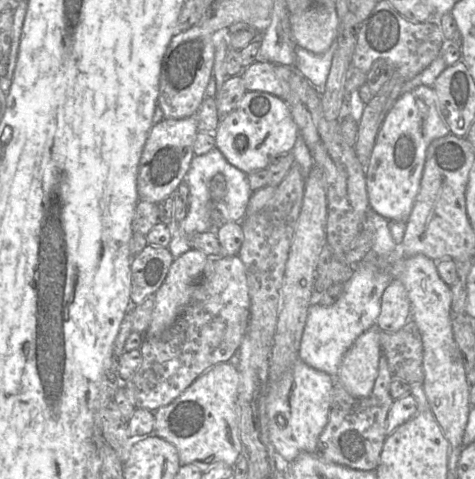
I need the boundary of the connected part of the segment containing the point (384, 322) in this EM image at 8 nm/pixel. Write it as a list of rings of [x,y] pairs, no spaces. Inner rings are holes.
[[[393,278],[381,299],[377,325],[381,331],[395,333],[411,318],[411,305],[403,283]]]

